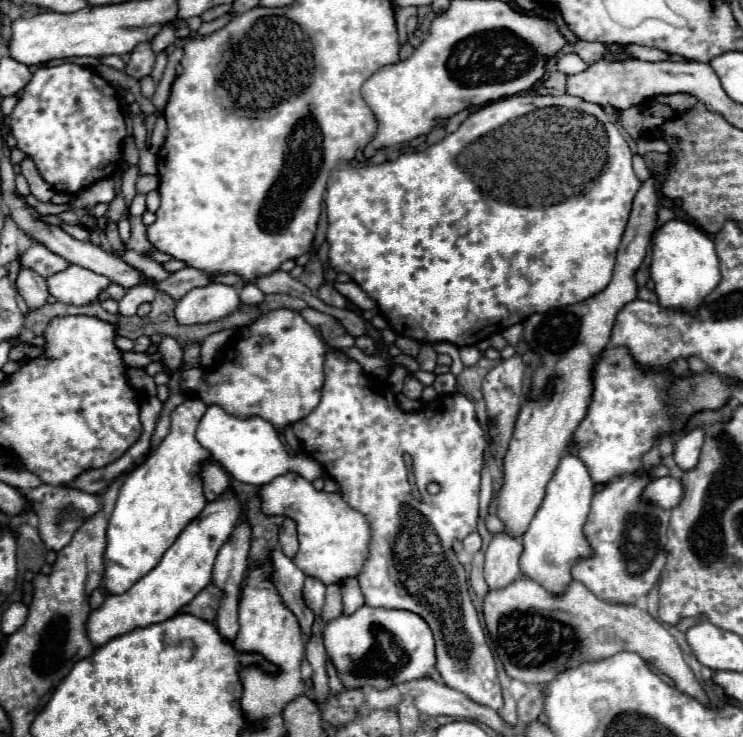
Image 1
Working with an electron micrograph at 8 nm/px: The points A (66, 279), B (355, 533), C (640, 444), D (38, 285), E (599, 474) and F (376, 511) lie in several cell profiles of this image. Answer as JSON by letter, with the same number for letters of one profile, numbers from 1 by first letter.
{"A":1,"B":2,"C":3,"D":4,"E":3,"F":5}

